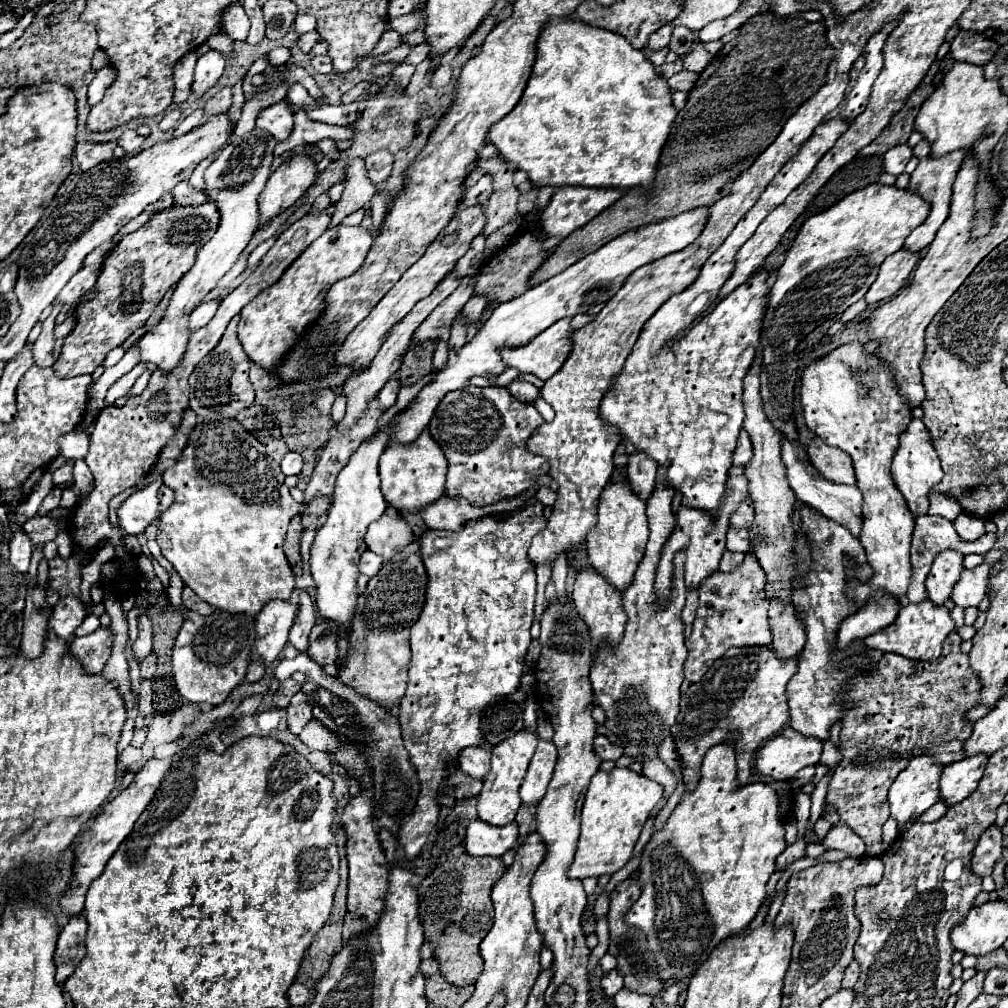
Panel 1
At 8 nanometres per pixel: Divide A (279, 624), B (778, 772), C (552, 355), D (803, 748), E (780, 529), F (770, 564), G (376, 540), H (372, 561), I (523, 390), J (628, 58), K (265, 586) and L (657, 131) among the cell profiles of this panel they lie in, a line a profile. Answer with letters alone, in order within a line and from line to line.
A
B D
C
E F
G
H
I
J L
K

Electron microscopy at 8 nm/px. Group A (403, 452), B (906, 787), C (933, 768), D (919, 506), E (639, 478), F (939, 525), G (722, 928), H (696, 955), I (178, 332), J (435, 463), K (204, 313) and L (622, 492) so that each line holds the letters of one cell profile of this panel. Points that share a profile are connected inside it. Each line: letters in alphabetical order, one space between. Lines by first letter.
A J
B C
D
E
F
G H
I
K
L

